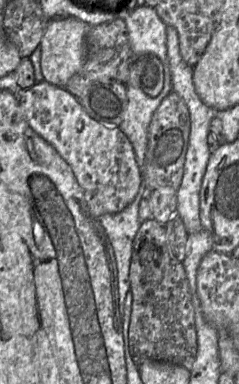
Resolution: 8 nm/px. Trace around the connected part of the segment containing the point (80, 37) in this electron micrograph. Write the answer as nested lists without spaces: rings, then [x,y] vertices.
[[[74,17],[48,20],[45,34],[40,43],[41,70],[44,81],[58,87],[65,87],[69,80],[82,69],[86,60],[86,36],[90,26]]]

